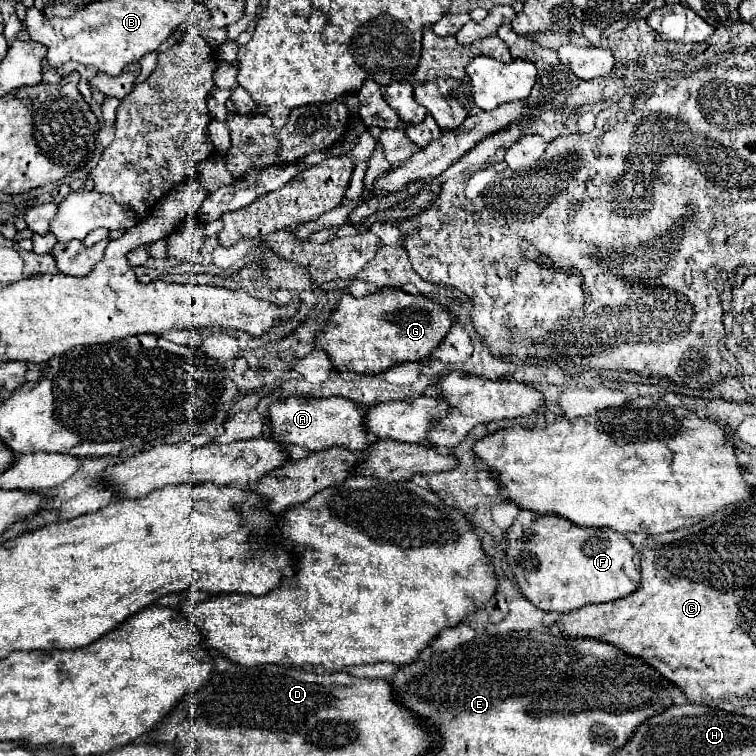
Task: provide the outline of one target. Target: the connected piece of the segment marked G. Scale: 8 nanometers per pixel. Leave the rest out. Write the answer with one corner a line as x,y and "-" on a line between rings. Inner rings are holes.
381,287
367,297
355,299
343,295
335,305
333,313
325,321
319,337
315,339
317,349
325,351
337,371
355,371
363,375
377,375
391,365
405,361
421,361
443,341
453,325
453,317
435,301
423,295
409,295
395,287
-
355,311
361,315
361,331
365,335
355,337

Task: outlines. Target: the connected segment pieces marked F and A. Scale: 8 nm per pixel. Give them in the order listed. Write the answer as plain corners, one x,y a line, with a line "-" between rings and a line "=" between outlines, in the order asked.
519,511
513,525
507,529
507,547
505,557
509,569
513,573
513,581
517,583
523,597
527,597
541,611
569,613
573,609
591,605
591,603
607,603
625,597
637,589
637,567
633,563
633,547
625,535
615,533
611,529
589,529
577,527
567,519
557,515
537,515
529,511
=
289,397
285,401
273,401
267,409
267,421
271,425
271,439
285,445
299,445
309,451
329,449
339,445
349,451
365,451
367,431
363,427
365,409
357,407
357,403
345,397
327,397
327,399
311,399
311,397

